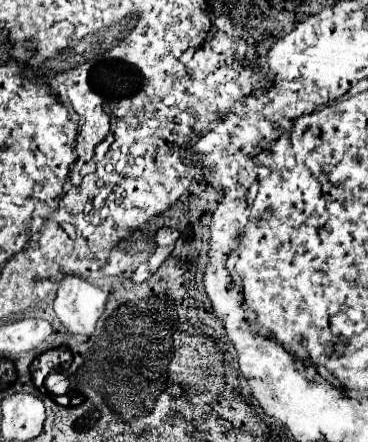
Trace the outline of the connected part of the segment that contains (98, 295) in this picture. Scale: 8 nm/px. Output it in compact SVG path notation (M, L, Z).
M64 277L60 281L54 311L70 333L92 335L96 321L104 313L106 293L92 283L78 277Z

